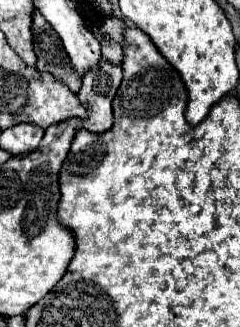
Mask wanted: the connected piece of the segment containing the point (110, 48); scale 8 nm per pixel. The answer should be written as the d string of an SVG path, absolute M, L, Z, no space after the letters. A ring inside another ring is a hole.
M103 39L103 41L101 41L101 45L103 45L103 55L107 57L107 61L109 61L109 63L113 63L113 65L121 65L121 61L123 61L121 47L119 47L117 43L109 41L109 39Z

